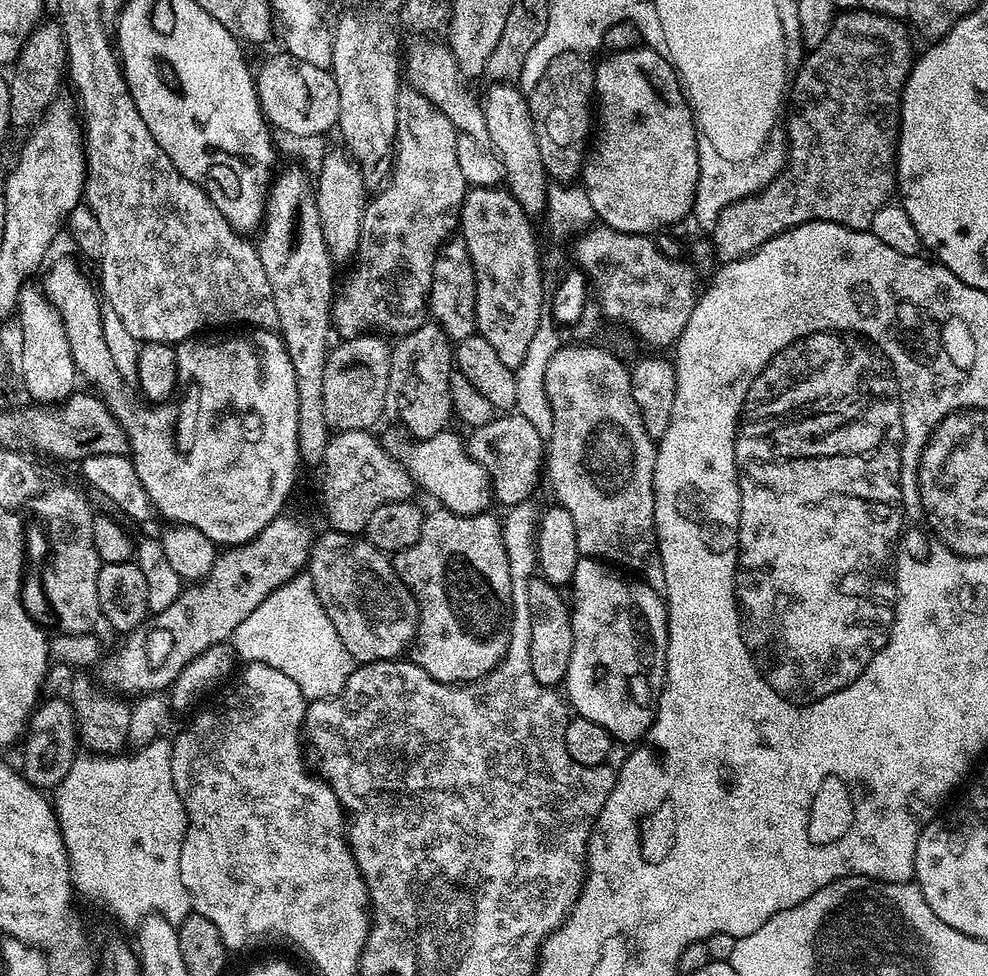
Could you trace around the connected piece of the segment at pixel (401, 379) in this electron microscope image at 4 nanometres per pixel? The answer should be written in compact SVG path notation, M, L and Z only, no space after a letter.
M421 323L395 341L390 354L387 390L384 395L384 416L387 419L399 420L411 432L413 439L427 440L434 434L443 431L453 417L452 384L454 375L454 348L446 331L439 323Z

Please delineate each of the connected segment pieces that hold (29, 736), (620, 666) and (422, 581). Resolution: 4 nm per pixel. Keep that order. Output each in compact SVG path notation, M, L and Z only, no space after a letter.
M67 699L46 700L37 703L28 718L26 731L22 737L24 753L20 756L18 768L32 787L55 790L62 782L62 778L66 778L73 771L74 761L78 755L76 715Z
M582 558L578 562L570 585L574 646L563 687L568 688L566 700L576 716L598 722L617 741L639 741L647 736L648 727L656 719L658 700L654 688L652 692L652 683L656 680L656 671L659 668L661 671L668 662L668 609L661 593L655 592L643 579L623 574L628 575L595 558Z
M440 506L437 512L429 511L424 517L424 525L418 534L418 542L406 550L395 553L394 563L396 572L400 575L400 581L414 594L416 605L420 611L420 621L416 627L416 636L410 645L410 658L426 674L430 674L435 680L441 680L444 684L471 684L474 680L481 680L487 672L492 672L499 666L508 649L508 633L510 631L510 609L514 604L512 594L512 579L510 578L510 562L506 558L506 546L502 542L501 521L492 517L492 514L481 514L478 516L463 516L457 512L450 512L447 508Z

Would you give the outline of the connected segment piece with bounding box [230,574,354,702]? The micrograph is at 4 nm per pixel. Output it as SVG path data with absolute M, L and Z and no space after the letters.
M307 574L295 576L278 586L234 630L230 643L241 661L274 666L295 682L305 701L336 696L346 686L354 667L352 656L342 646L334 622L326 614Z

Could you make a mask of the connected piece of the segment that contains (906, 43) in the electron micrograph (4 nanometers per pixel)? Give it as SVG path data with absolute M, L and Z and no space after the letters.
M841 11L833 19L830 26L830 34L822 42L820 48L813 48L807 53L804 65L795 69L794 79L790 84L790 95L786 100L786 120L788 116L788 144L786 143L786 163L779 176L776 176L767 186L755 192L752 196L742 198L726 208L718 216L718 222L710 230L710 239L715 259L720 264L729 264L731 260L740 260L749 256L755 248L761 248L770 238L782 234L799 224L805 224L811 220L825 220L841 224L847 228L868 230L872 227L872 219L882 206L893 199L896 192L896 137L900 135L900 95L904 92L904 83L914 63L914 51L912 52L913 37L908 37L909 29L904 20L895 20L889 16L883 16L877 12L845 12Z

